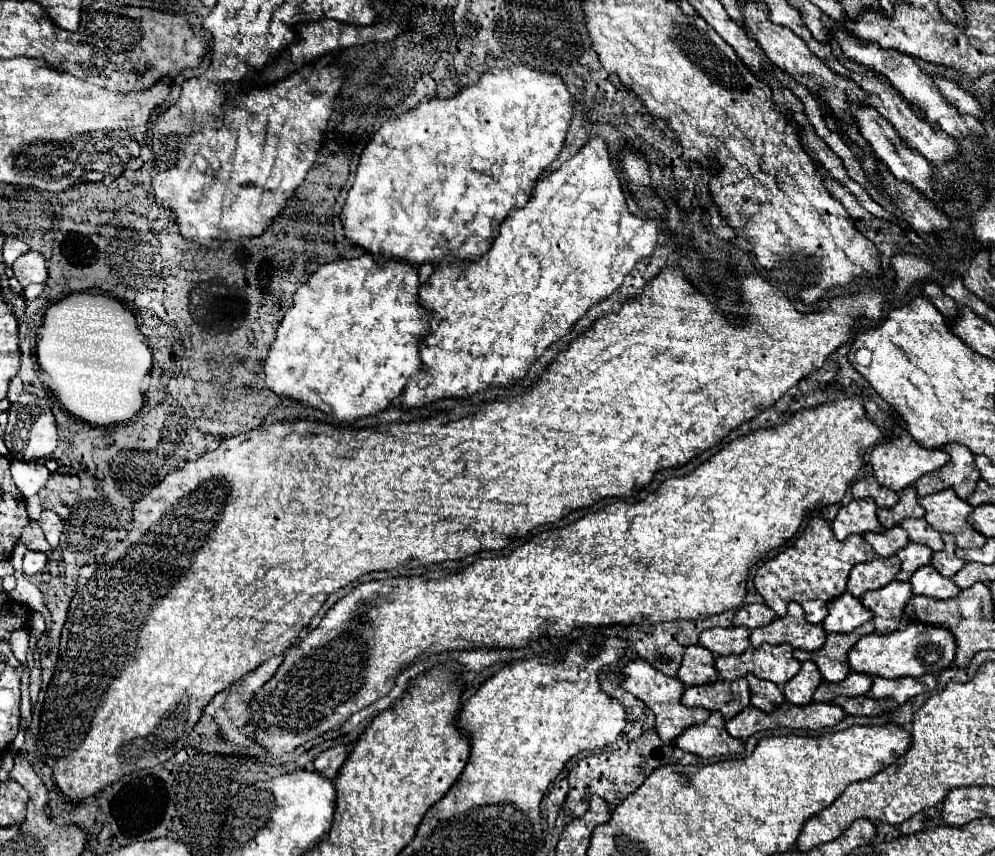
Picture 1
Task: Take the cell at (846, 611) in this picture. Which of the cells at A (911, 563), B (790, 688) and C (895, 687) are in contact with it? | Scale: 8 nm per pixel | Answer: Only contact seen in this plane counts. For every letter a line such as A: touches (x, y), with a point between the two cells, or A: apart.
A: apart
B: apart
C: apart

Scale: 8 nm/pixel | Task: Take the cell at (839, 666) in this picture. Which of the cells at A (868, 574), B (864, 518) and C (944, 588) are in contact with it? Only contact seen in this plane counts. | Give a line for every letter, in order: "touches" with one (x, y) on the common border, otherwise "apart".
A: apart
B: apart
C: apart

